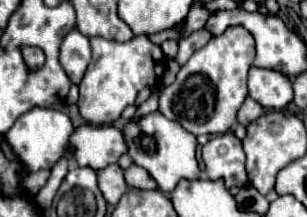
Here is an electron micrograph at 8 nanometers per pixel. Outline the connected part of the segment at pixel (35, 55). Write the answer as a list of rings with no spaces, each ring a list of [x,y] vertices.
[[[24,47],[24,49],[22,49],[22,55],[24,55],[24,63],[26,63],[26,67],[28,67],[30,71],[40,69],[40,67],[44,65],[44,61],[46,61],[44,51],[38,49],[38,47]]]

